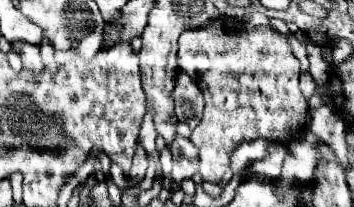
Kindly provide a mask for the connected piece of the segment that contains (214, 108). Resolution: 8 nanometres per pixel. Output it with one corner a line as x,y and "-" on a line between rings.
215,19
211,25
203,29
193,29
189,33
183,33
179,37
179,69
189,75
205,97
205,111
201,125
193,131
191,141
199,149
199,167
201,167
201,179
213,181
213,175
225,175
229,167
229,155
231,151
241,145
243,141
253,139
283,139
286,134
296,135
306,125
309,107
307,99
303,97
299,89
299,59
293,55
291,45
287,43
287,37
279,31
273,31
271,27
255,27
251,31
237,31
229,25
237,25
233,19

